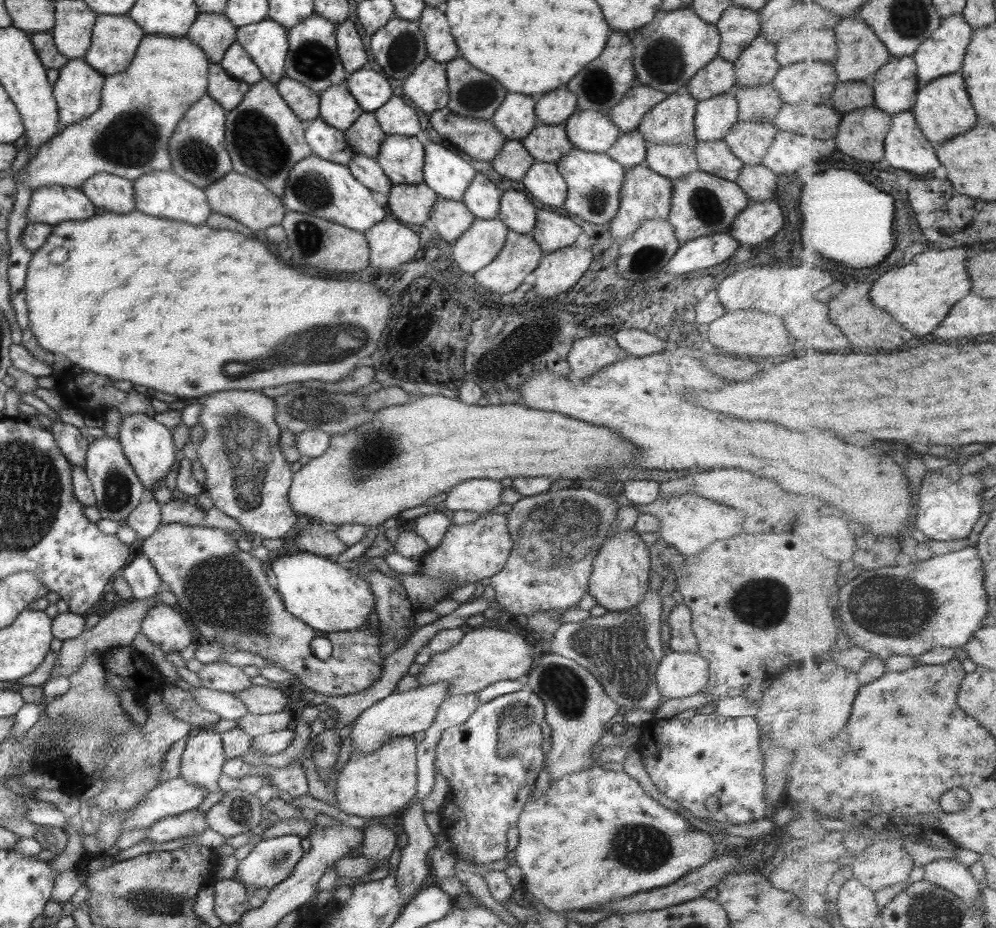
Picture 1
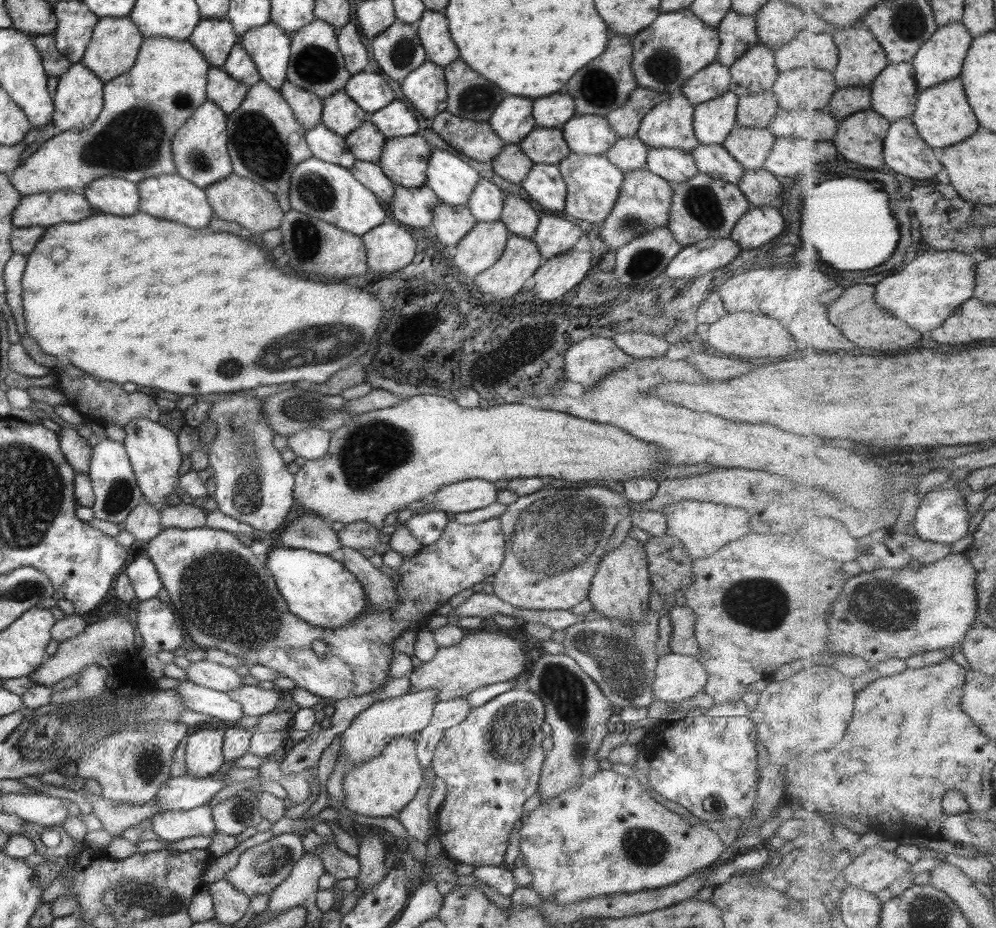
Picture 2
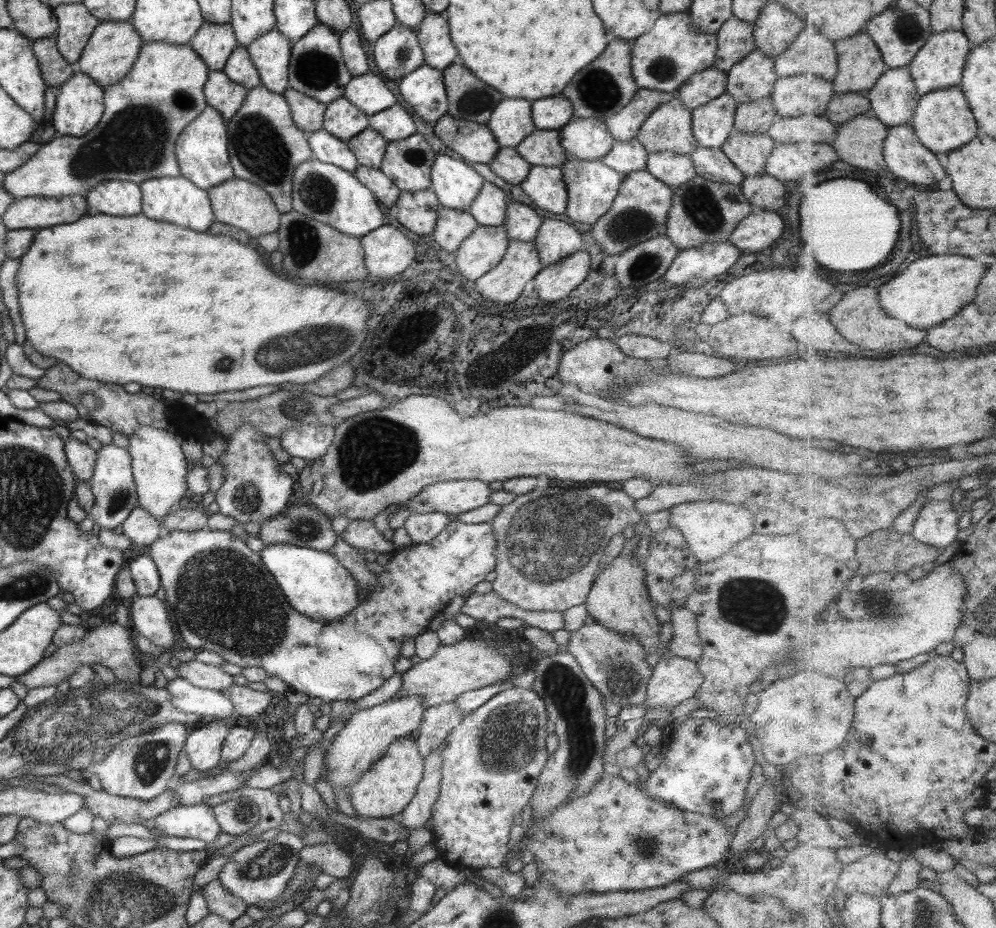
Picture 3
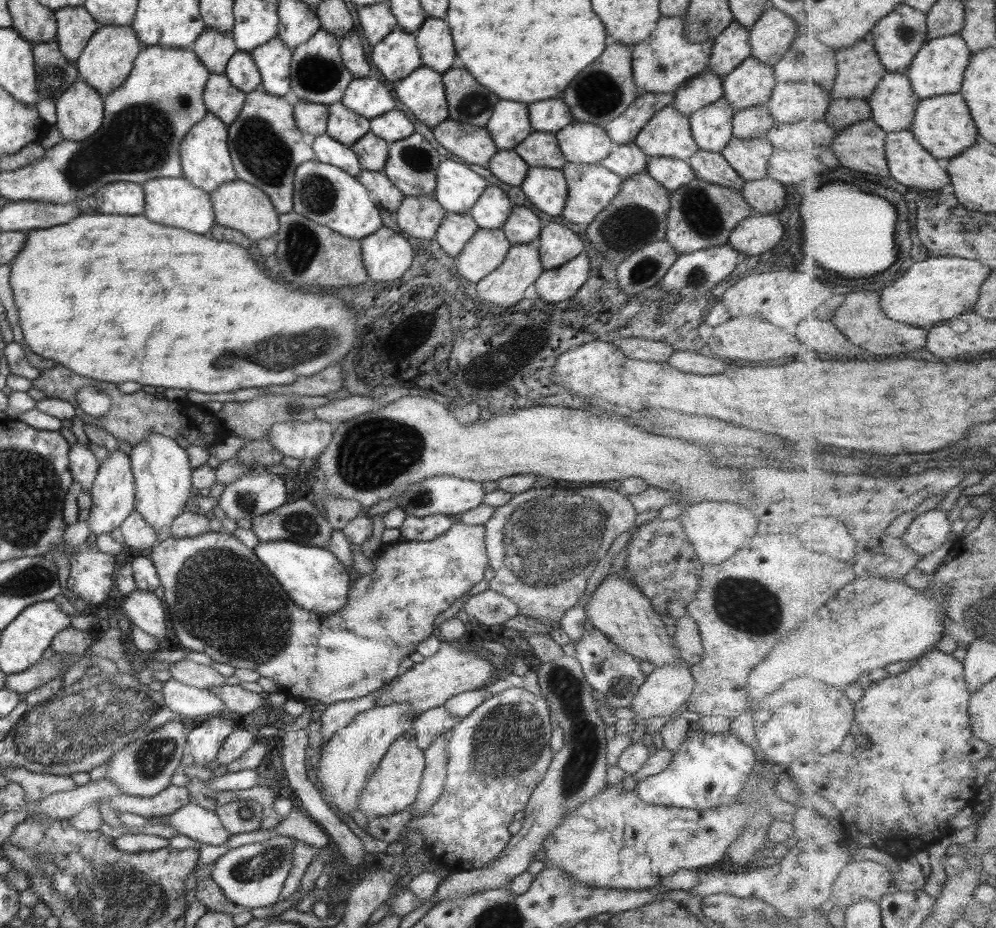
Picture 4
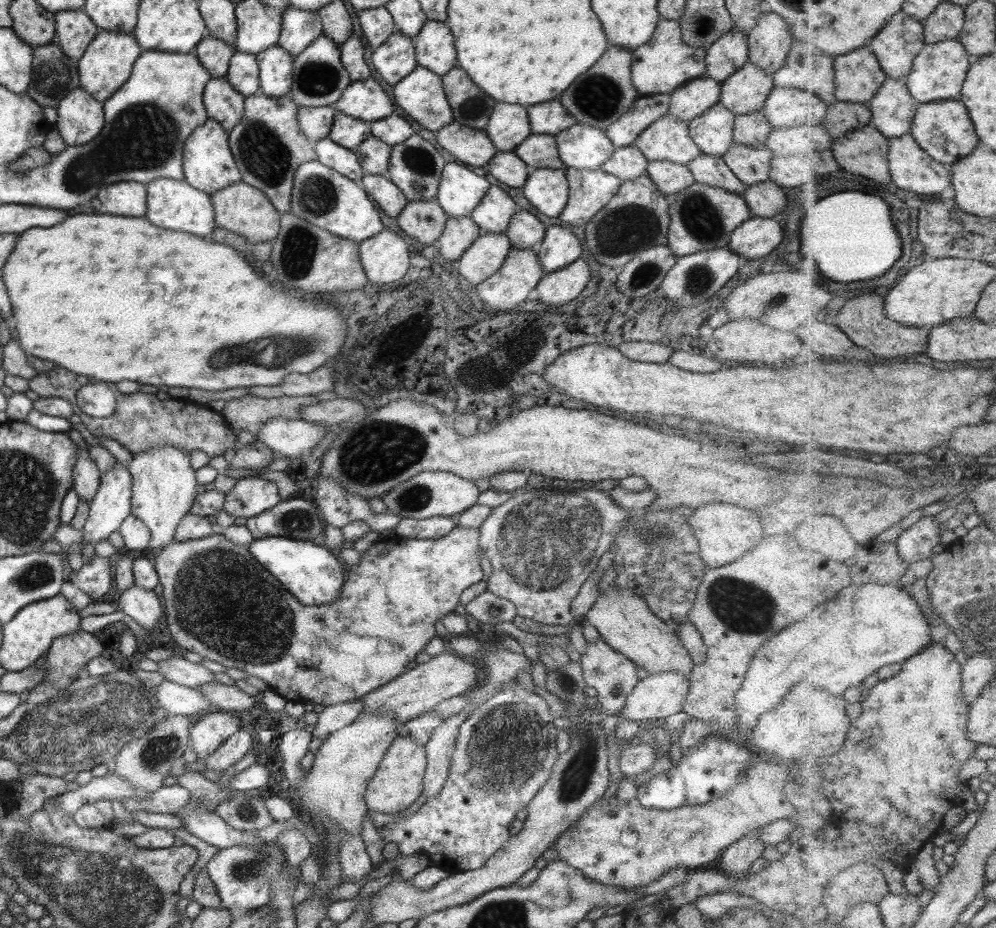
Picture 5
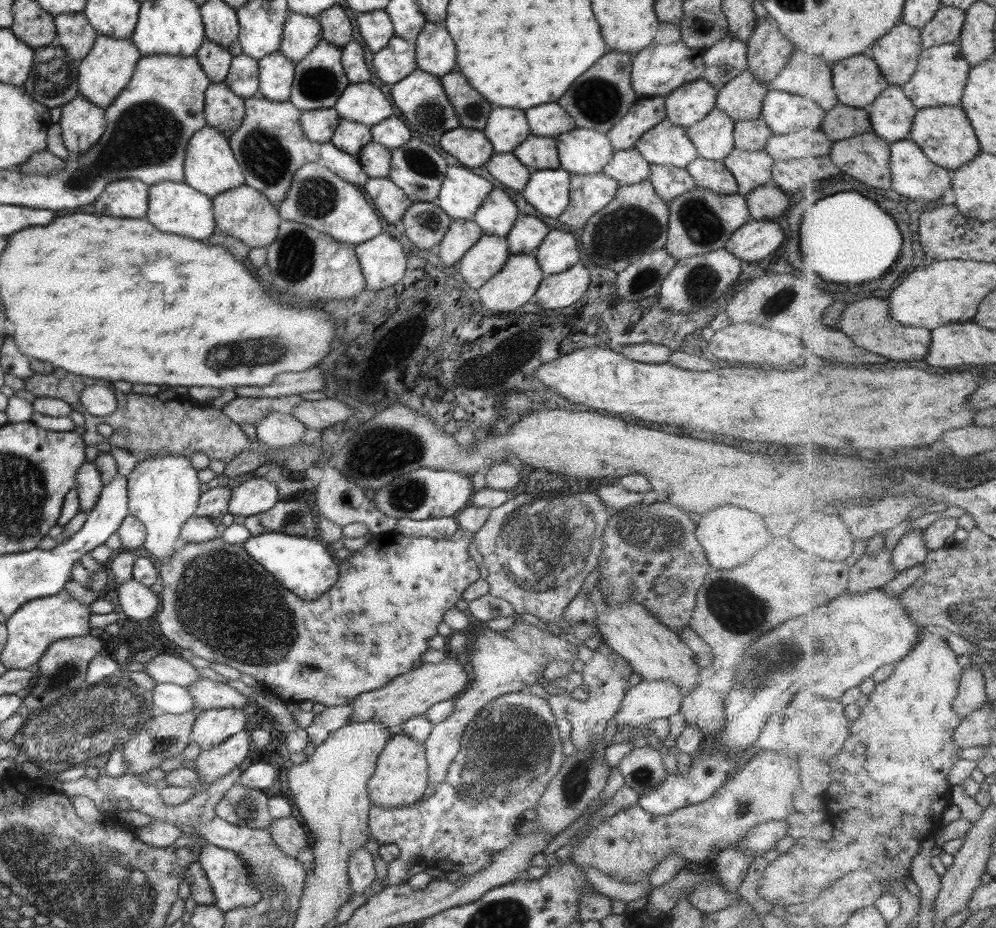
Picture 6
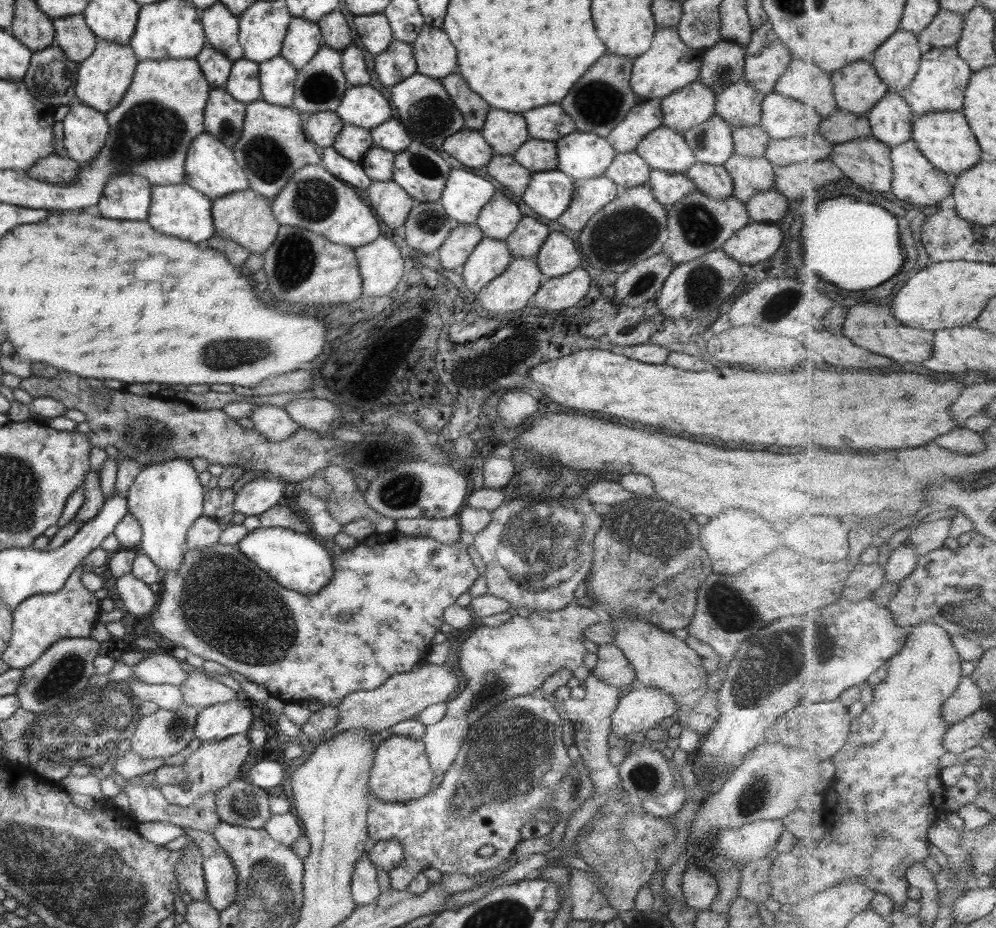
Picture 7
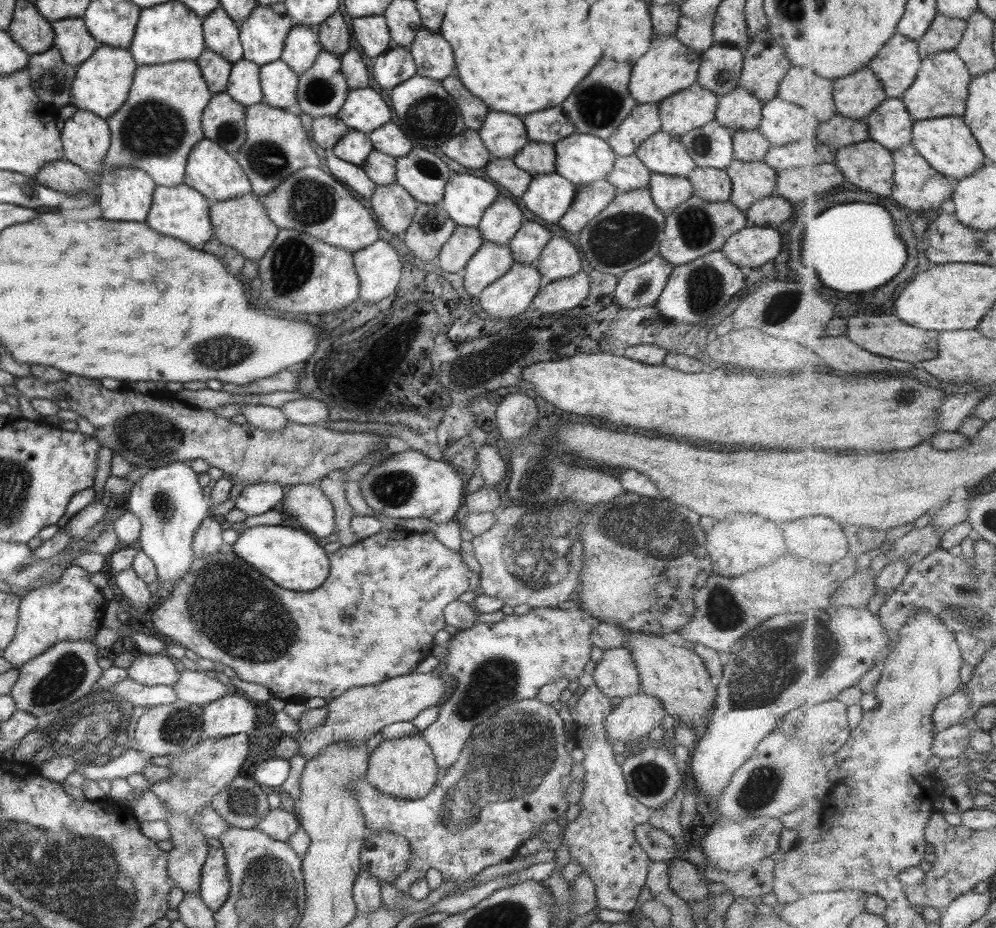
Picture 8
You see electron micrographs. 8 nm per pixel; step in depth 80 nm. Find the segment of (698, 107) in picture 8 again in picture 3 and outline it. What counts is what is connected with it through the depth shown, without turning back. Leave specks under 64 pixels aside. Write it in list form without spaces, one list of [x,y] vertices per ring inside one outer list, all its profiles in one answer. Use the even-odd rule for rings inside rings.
[[[713,67],[693,73],[682,82],[675,91],[674,97],[680,100],[683,108],[692,111],[724,93],[726,73]]]

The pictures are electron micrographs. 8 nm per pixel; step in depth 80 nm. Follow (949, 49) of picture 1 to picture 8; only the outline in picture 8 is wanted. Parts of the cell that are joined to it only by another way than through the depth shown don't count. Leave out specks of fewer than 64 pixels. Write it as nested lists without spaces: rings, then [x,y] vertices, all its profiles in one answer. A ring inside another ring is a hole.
[[[955,50],[938,52],[922,59],[922,70],[910,90],[902,96],[915,122],[941,116],[964,116],[974,78],[963,58]]]

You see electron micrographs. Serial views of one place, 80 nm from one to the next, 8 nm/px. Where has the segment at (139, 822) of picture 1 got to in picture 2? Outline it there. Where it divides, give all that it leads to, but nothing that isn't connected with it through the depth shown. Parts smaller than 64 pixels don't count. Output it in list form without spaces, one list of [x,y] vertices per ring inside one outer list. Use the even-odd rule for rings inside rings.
[[[195,776],[169,777],[157,791],[154,800],[158,812],[168,810],[187,810],[199,805],[210,804],[215,800],[224,785],[212,777],[197,778]]]

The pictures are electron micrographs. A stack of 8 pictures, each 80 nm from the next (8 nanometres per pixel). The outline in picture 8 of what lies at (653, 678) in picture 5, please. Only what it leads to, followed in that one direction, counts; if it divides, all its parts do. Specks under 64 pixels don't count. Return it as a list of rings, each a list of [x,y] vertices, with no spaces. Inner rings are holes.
[[[640,690],[635,696],[622,698],[619,705],[603,717],[606,740],[611,744],[641,738],[659,726],[664,715],[661,703]]]

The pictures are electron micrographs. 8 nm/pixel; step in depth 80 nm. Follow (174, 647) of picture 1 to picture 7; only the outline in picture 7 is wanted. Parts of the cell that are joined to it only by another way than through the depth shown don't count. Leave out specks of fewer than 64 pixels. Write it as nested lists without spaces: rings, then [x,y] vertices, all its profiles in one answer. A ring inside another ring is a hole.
[[[131,573],[116,579],[115,590],[129,614],[139,616],[153,610],[156,594],[151,593],[147,585]]]

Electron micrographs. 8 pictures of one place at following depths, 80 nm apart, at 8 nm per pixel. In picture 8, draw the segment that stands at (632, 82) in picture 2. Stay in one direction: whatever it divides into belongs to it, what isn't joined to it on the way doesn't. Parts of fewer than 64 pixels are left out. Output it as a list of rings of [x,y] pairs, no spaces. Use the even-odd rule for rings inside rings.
[[[599,60],[595,68],[575,86],[571,96],[561,104],[564,115],[573,123],[575,133],[597,136],[606,141],[619,123],[629,116],[636,105],[629,94],[627,85],[631,74],[632,63],[617,63],[613,60]]]

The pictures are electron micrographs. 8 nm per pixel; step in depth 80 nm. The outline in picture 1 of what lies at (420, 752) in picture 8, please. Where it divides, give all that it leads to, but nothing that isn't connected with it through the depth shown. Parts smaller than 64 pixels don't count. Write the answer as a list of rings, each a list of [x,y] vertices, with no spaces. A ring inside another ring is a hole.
[[[413,736],[391,737],[375,752],[352,749],[350,759],[337,775],[334,790],[336,807],[345,814],[361,816],[366,820],[389,816],[416,796],[416,784],[416,745]]]

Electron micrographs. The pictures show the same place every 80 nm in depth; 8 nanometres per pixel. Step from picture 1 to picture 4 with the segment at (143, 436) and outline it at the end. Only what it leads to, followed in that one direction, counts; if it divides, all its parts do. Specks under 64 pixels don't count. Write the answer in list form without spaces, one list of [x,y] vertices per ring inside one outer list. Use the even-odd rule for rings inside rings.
[[[151,433],[131,448],[129,459],[134,480],[134,511],[159,536],[161,530],[170,528],[173,520],[184,511],[185,503],[190,498],[192,469],[186,450],[167,437]]]

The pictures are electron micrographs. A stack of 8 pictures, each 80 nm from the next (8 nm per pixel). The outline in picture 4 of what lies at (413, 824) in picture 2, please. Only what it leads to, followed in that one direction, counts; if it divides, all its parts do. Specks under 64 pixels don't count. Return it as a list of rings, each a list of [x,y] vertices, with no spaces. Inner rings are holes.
[[[449,730],[445,733],[441,733],[434,738],[434,741],[429,743],[429,746],[424,751],[424,769],[422,770],[422,777],[418,786],[417,796],[413,805],[411,813],[411,819],[418,817],[423,813],[428,812],[428,806],[433,804],[442,791],[444,780],[446,779],[446,760],[448,759],[447,743],[450,735]]]

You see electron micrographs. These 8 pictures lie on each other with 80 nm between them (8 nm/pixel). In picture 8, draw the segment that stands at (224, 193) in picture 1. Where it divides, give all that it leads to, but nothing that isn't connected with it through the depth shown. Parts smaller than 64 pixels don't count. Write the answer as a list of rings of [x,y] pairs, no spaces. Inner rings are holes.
[[[253,193],[211,205],[208,207],[208,217],[213,229],[213,236],[221,244],[236,250],[245,260],[251,262],[262,258],[280,231],[267,218],[261,203],[259,203],[259,198]]]

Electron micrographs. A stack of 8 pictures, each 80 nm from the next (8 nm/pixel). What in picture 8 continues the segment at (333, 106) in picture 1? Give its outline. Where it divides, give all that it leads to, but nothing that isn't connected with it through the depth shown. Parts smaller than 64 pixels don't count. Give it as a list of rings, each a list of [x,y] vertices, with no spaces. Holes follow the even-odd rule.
[[[351,128],[347,129],[341,140],[336,142],[335,146],[332,146],[329,151],[339,160],[344,160],[359,167],[373,150],[374,148],[371,146],[367,134],[357,132]]]

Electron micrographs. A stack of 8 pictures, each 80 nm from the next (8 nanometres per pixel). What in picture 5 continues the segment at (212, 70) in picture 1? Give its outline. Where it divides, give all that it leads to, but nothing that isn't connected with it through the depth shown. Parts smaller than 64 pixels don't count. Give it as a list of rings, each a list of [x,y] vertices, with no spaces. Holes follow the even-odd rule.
[[[224,77],[210,78],[202,94],[206,115],[225,132],[229,132],[241,120],[244,96],[235,92]]]

